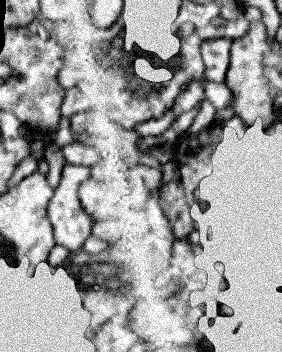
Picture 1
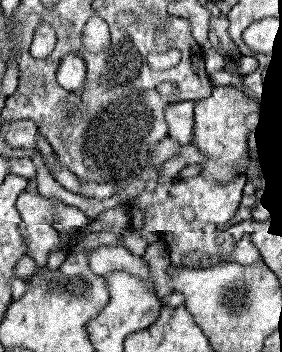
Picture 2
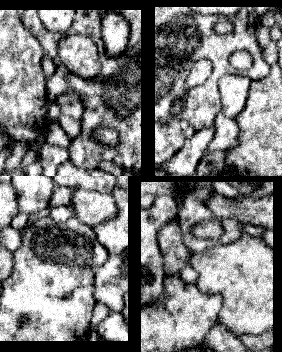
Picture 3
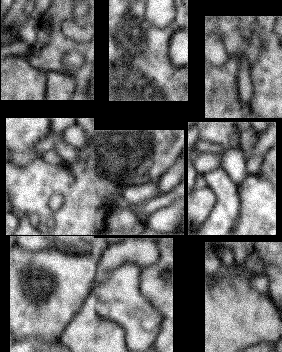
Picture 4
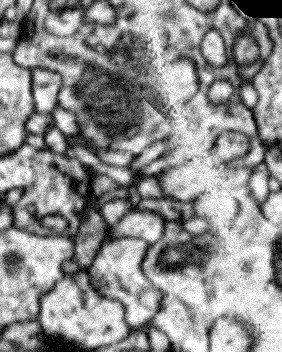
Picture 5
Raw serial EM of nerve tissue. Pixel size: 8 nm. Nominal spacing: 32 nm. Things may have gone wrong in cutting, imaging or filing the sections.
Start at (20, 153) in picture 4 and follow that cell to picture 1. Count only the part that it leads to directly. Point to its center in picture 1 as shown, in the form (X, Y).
(255, 79)

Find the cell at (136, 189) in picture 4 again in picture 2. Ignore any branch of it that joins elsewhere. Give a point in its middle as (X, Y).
(105, 190)

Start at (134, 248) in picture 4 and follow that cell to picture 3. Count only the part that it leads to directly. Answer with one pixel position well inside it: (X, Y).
(93, 208)

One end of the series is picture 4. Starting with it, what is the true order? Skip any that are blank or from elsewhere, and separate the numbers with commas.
4, 2, 5, 1, 3

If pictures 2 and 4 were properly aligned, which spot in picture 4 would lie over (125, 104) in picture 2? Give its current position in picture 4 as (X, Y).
(129, 77)

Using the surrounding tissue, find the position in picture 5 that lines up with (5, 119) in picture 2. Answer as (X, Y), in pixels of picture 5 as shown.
(250, 130)

